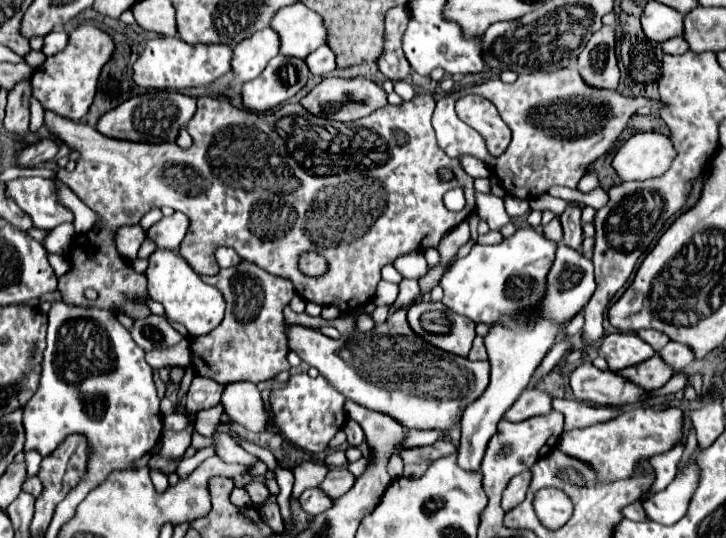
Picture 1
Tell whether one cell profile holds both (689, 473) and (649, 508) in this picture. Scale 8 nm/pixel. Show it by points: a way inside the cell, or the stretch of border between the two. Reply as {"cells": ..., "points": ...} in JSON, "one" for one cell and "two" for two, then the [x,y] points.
{"cells":"one","points":[[661,511],[651,509]]}

